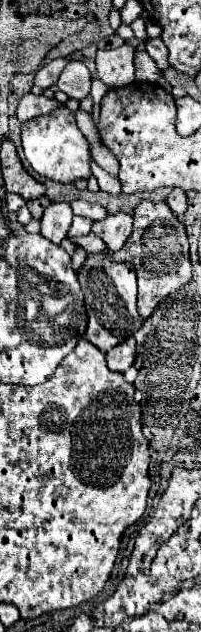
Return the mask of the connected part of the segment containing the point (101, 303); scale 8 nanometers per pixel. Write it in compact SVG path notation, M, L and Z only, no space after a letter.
M90 253L84 267L78 273L82 293L88 309L88 327L86 339L96 345L102 353L108 353L112 347L126 341L134 331L142 327L142 319L136 307L136 273L128 263L112 263L106 253Z

